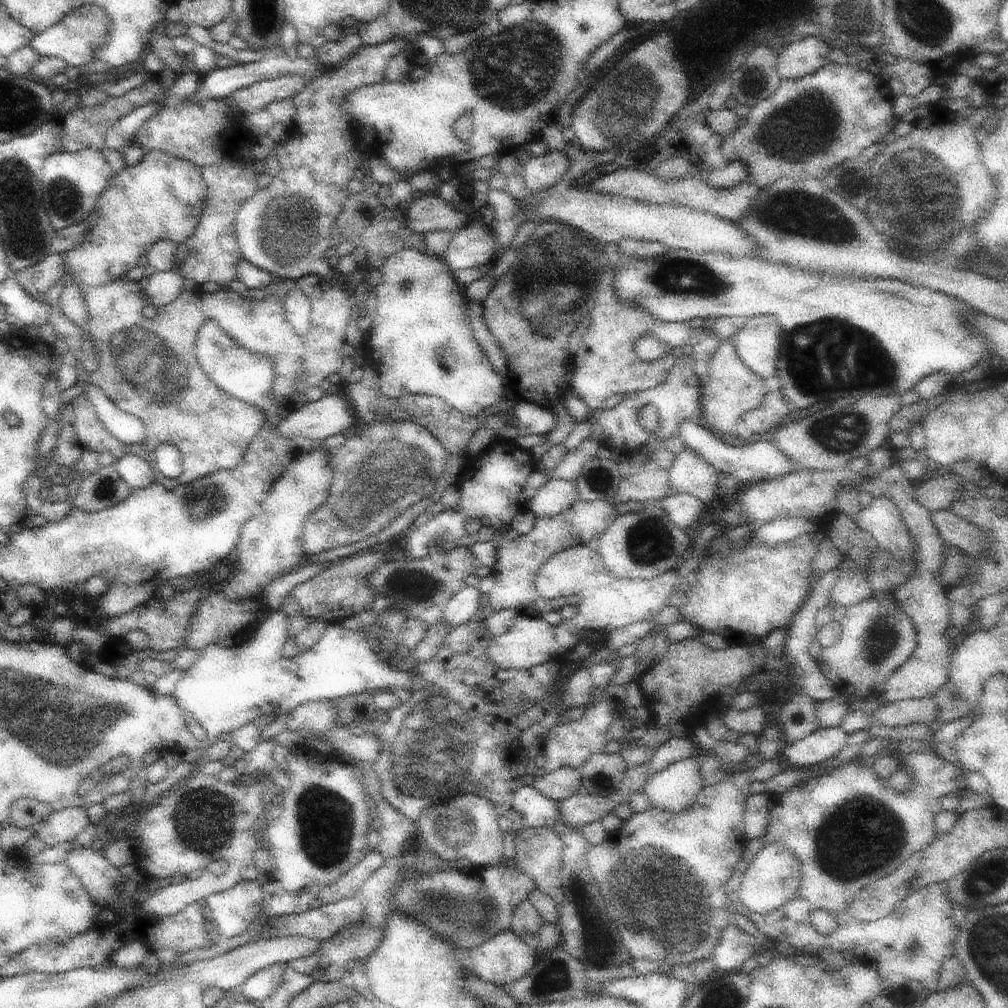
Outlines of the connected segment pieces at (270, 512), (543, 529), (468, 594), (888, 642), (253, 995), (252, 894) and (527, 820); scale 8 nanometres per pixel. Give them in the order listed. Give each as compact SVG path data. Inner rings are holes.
M317 448L311 452L303 452L291 460L287 470L271 484L271 490L263 502L263 510L255 520L243 524L241 538L237 544L237 562L239 574L229 580L229 584L221 590L227 600L257 600L263 598L263 588L289 572L295 572L303 566L305 556L301 550L301 532L311 518L311 514L323 506L329 498L329 490L333 484L333 466L331 452L325 448Z
M577 500L571 508L567 508L563 514L557 514L553 518L535 518L535 526L525 534L519 536L517 540L509 540L505 534L507 530L499 532L499 542L497 542L497 558L493 564L493 588L487 594L489 596L489 606L495 612L501 610L515 610L519 616L529 616L529 618L541 618L541 614L547 612L559 612L563 606L579 606L581 596L567 596L567 598L557 598L557 600L545 600L537 590L535 590L535 576L539 574L541 566L553 556L559 554L561 550L569 550L573 546L585 546L591 538L599 540L601 534L609 528L609 524L619 516L617 508L607 502L607 500Z
M465 586L461 588L447 604L445 612L443 612L443 620L451 626L451 628L459 628L467 622L473 620L475 612L481 608L481 594L477 588L473 586Z
M895 590L877 592L869 600L849 606L839 622L843 634L837 644L821 650L817 668L837 694L843 694L845 698L881 698L889 678L917 648L919 638L915 622L905 610L901 610Z
M273 964L269 968L255 972L251 978L247 978L241 986L243 1000L257 1000L259 1002L263 998L273 996L283 982L285 968L287 968L287 964Z
M245 880L227 892L211 894L203 906L211 916L211 928L223 938L243 934L247 926L261 916L263 888L261 880Z
M521 784L515 790L513 810L517 814L521 814L521 818L523 818L521 826L527 826L527 828L543 828L543 826L553 828L561 820L557 802L549 800L539 790L535 790L533 786Z

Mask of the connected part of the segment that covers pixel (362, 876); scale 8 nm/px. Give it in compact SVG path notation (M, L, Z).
M377 850L369 852L361 862L357 862L351 870L347 870L337 882L321 888L319 900L323 904L337 904L353 898L363 886L363 882L367 882L383 866L383 862L385 862L385 856L381 852Z

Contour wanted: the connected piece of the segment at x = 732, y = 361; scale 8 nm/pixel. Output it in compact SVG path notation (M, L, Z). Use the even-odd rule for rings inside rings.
M727 338L721 340L711 368L709 368L709 384L701 390L701 414L703 414L703 424L707 424L707 428L719 438L719 436L731 436L731 438L743 438L745 430L743 426L743 416L749 414L751 410L757 410L765 396L767 396L767 388L761 380L761 376L757 376L753 370L749 370L741 358L735 352L735 338Z

